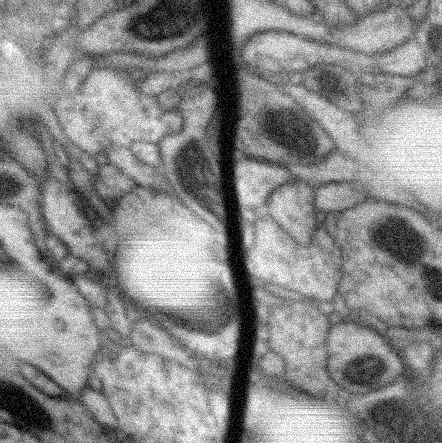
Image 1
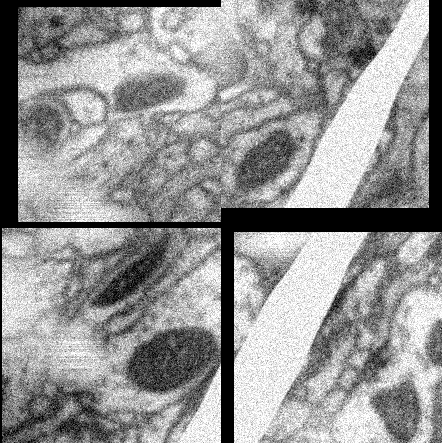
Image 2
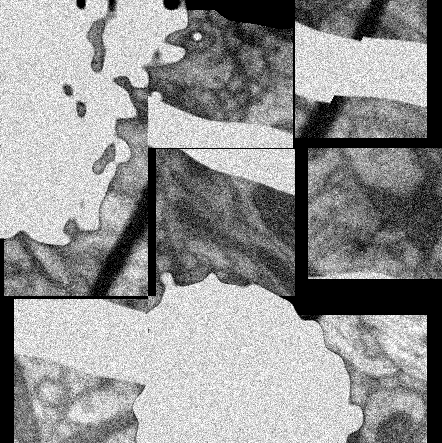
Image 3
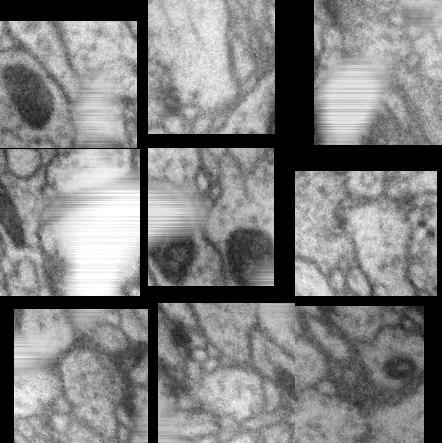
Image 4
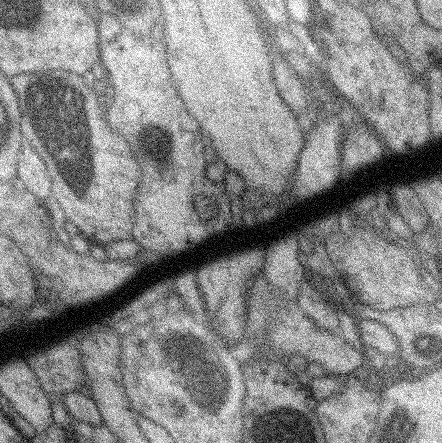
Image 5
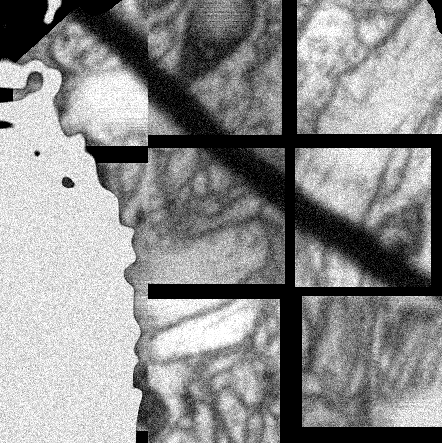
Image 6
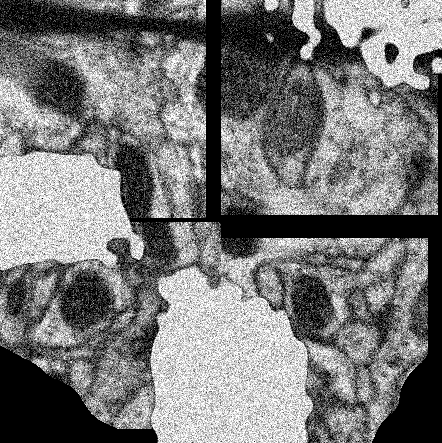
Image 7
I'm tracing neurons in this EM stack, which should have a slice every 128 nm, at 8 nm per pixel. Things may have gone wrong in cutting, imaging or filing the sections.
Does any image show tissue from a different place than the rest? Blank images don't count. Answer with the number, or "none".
7

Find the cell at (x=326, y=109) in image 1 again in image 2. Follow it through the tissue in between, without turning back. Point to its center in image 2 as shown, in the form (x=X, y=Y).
(x=86, y=138)

